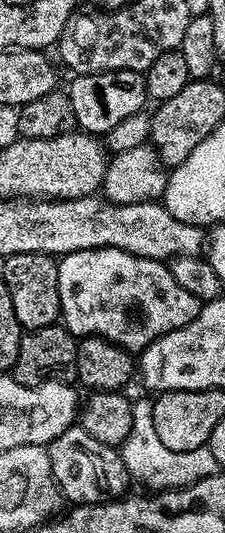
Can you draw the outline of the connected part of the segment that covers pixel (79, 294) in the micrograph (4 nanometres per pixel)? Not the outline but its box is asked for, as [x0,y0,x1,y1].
[57,247,202,353]

